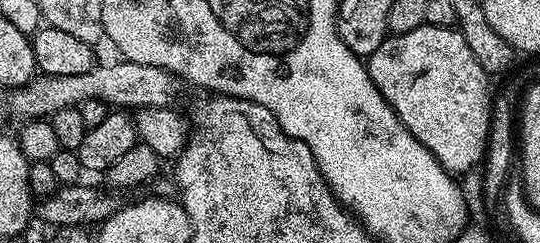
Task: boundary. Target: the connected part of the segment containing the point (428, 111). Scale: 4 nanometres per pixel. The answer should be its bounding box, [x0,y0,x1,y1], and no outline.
[365,25,493,176]

